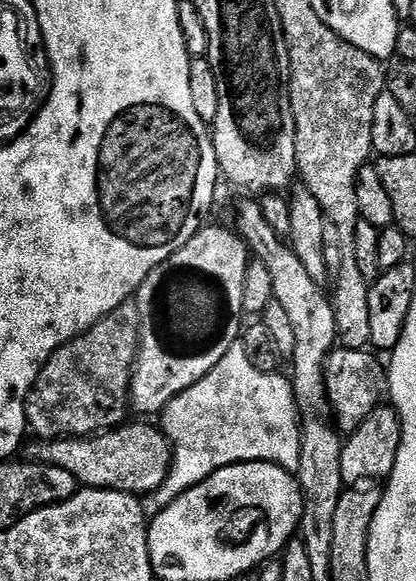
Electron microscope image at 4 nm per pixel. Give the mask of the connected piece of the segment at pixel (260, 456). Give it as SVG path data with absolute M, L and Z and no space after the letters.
M241 342L234 344L216 366L196 386L184 390L160 414L161 431L170 439L172 459L170 473L166 481L156 491L145 497L144 507L147 517L153 518L167 508L180 494L192 486L204 482L216 470L233 464L247 464L253 460L263 460L269 464L278 464L281 468L297 470L300 466L300 446L302 430L298 407L294 401L294 385L282 374L261 372L248 362L246 351Z

